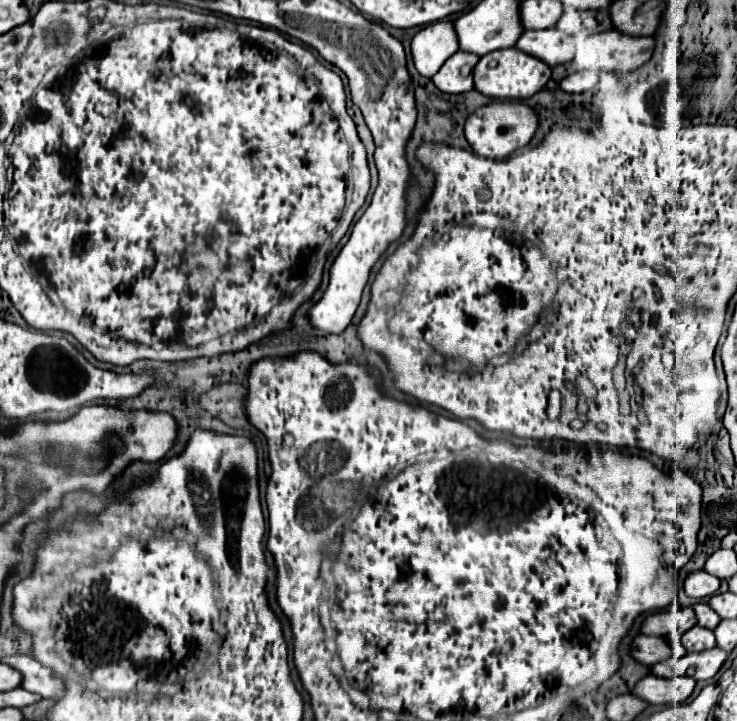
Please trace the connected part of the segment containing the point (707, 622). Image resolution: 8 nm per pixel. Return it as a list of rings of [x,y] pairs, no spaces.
[[[696,602],[692,608],[696,612],[696,624],[700,624],[704,628],[710,628],[710,630],[714,630],[718,626],[720,616],[706,602]]]

